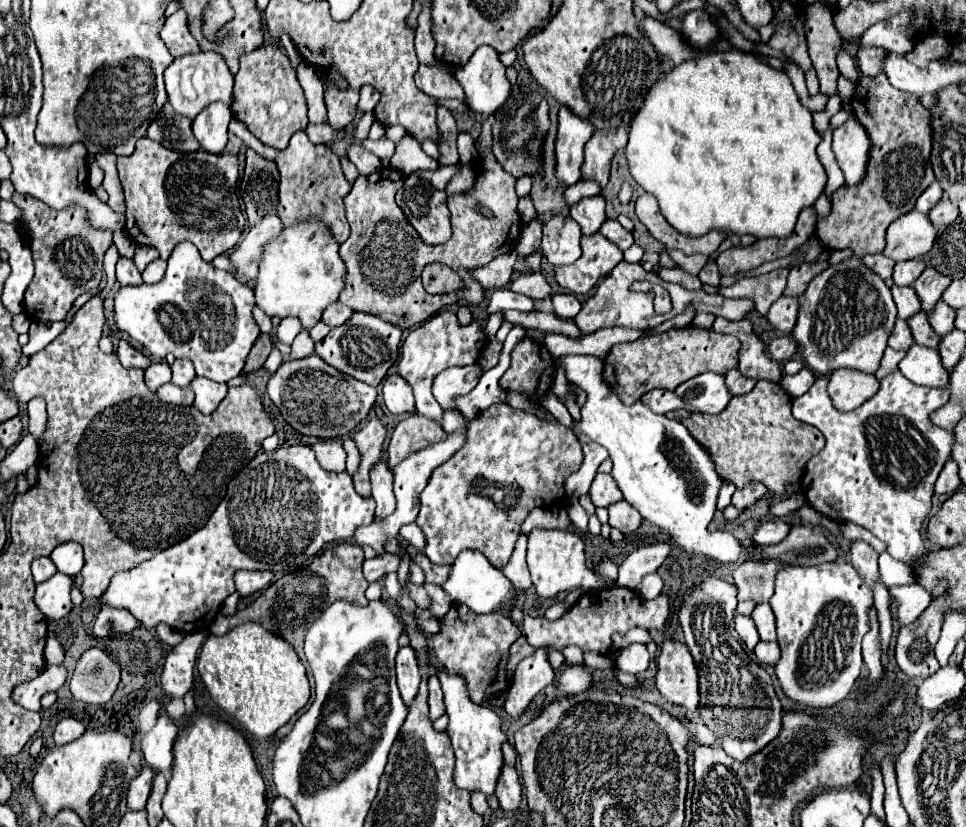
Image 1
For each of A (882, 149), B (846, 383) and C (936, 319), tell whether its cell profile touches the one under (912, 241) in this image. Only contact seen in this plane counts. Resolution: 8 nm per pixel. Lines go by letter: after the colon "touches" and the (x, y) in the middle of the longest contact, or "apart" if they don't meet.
A: touches (892, 223)
B: apart
C: apart

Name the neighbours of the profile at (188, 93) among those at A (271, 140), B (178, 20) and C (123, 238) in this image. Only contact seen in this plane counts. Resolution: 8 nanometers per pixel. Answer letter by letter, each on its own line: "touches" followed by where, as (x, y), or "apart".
A: touches (232, 90)
B: touches (187, 54)
C: apart

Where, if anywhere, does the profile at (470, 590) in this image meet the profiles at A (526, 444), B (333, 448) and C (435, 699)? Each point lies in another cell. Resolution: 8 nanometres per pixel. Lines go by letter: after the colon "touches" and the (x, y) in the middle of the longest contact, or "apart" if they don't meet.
A: touches (481, 553)
B: apart
C: apart

